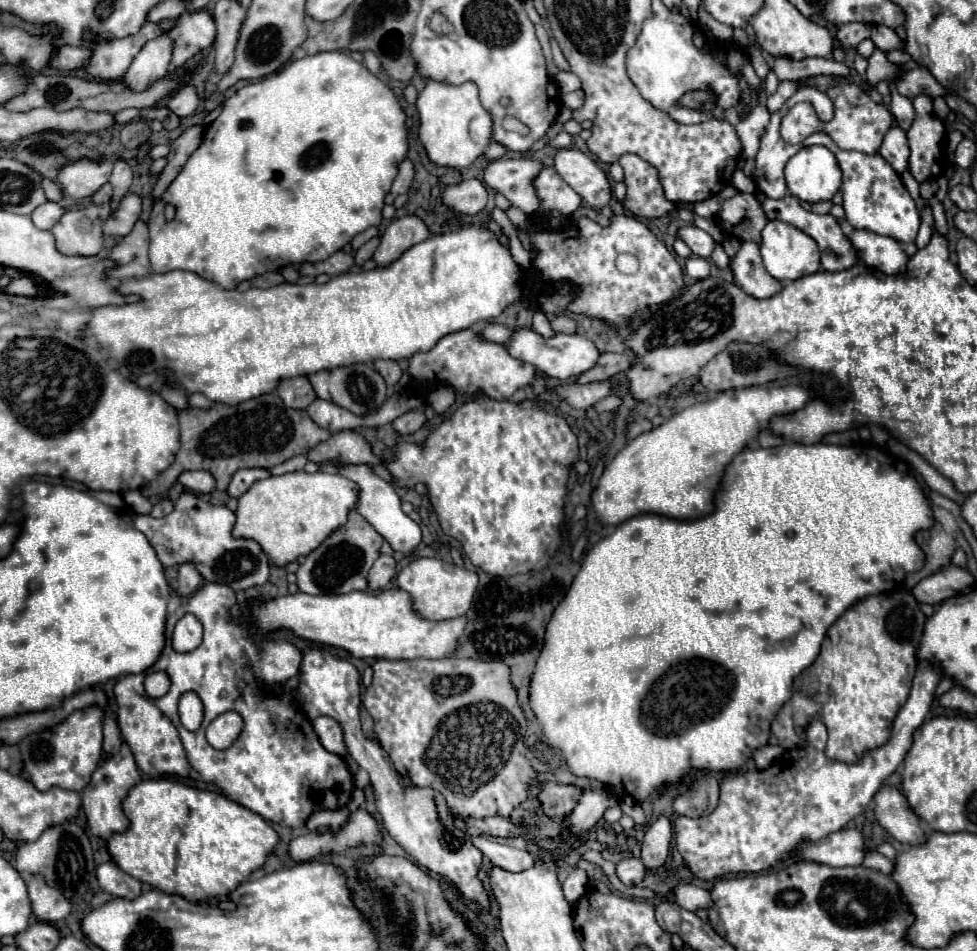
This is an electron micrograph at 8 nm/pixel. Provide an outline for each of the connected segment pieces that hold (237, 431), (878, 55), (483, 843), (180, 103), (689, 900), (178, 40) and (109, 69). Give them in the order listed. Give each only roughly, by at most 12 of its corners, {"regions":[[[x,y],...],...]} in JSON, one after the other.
{"regions":[[[267,393],[179,413],[179,451],[139,491],[183,471],[227,491],[241,467],[271,469],[333,437]],[[875,49],[869,57],[867,81],[893,79],[899,69]],[[453,819],[471,843],[507,871],[523,871],[533,857],[521,849],[469,835],[461,819]],[[183,85],[169,97],[167,107],[179,117],[195,111],[193,85]],[[679,883],[675,903],[687,911],[711,905],[709,891]],[[185,11],[167,31],[175,39],[169,75],[215,39],[205,11]],[[145,23],[133,37],[89,45],[85,69],[119,81],[139,49],[163,31]]]}

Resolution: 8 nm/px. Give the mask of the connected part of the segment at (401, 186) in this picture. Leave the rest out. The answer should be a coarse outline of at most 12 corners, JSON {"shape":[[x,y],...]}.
{"shape":[[409,159],[399,163],[387,203],[409,191],[413,181],[413,163]]}

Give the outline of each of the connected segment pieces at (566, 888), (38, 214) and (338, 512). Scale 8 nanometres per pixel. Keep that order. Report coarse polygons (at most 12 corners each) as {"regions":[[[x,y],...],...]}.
{"regions":[[[583,869],[571,871],[563,881],[563,893],[575,905],[585,893],[587,873]],[[57,203],[39,205],[29,217],[37,229],[51,229],[65,211]],[[293,471],[237,499],[233,537],[275,567],[347,521],[357,485]]]}

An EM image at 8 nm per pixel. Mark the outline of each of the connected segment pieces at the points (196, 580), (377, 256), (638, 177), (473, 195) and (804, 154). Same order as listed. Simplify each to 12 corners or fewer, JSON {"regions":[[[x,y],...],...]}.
{"regions":[[[185,563],[177,575],[177,597],[189,597],[203,583],[193,565]],[[419,217],[395,219],[373,253],[377,267],[389,267],[429,231]],[[625,155],[623,207],[635,217],[665,217],[659,173],[637,155]],[[469,179],[443,191],[443,205],[475,215],[487,205],[487,189]],[[813,145],[787,161],[789,193],[829,201],[841,169],[827,147]]]}

